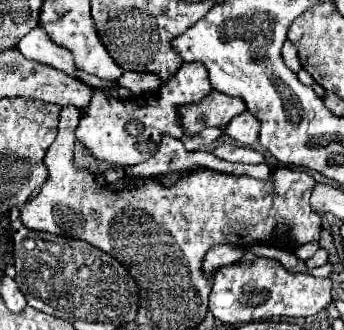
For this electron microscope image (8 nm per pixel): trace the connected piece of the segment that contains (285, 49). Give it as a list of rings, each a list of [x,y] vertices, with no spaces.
[[[286,40],[282,46],[281,54],[284,59],[285,64],[295,73],[302,68],[298,51],[290,41]]]

